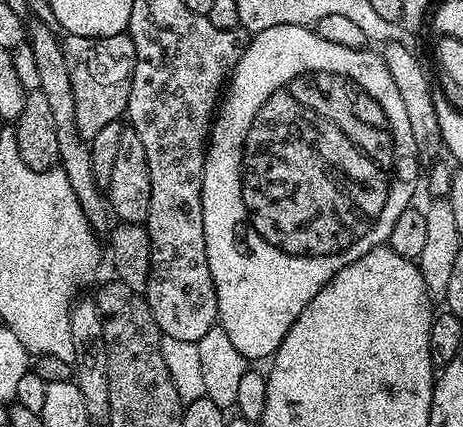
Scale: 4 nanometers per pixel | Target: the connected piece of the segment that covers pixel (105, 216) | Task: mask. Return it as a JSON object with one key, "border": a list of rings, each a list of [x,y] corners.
{"border":[[[39,21],[33,22],[27,28],[26,41],[30,49],[34,49],[34,57],[38,64],[38,74],[40,74],[40,91],[50,104],[50,109],[54,113],[54,121],[58,129],[58,149],[60,150],[59,166],[70,177],[70,185],[74,188],[74,193],[78,196],[78,203],[82,205],[82,213],[86,213],[86,221],[92,226],[92,230],[97,233],[104,233],[109,230],[110,208],[105,192],[94,181],[94,169],[92,168],[92,157],[90,146],[76,133],[76,123],[74,121],[74,85],[70,85],[70,69],[66,69],[66,57],[64,56],[64,44],[52,32],[53,28],[49,24]]]}

